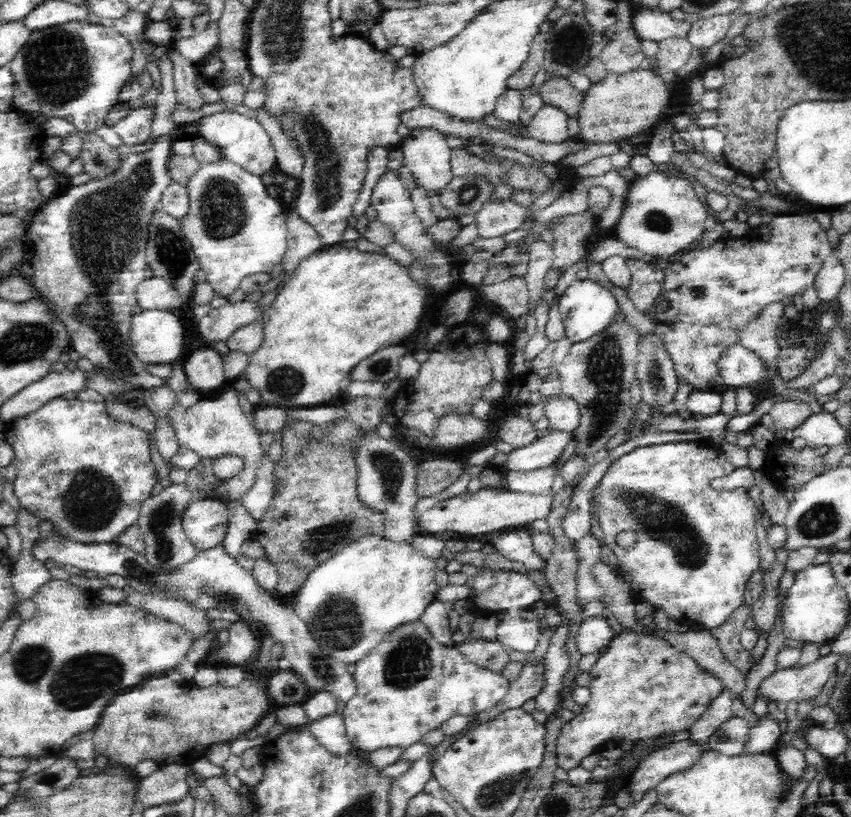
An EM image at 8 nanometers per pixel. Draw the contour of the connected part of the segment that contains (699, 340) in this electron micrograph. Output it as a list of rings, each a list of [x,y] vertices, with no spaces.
[[[784,214],[770,227],[769,241],[762,241],[760,238],[744,240],[744,236],[736,237],[736,240],[732,240],[730,236],[728,240],[726,235],[714,246],[688,252],[680,256],[680,260],[670,268],[666,268],[666,284],[663,284],[663,288],[666,290],[668,308],[665,313],[653,313],[655,308],[652,305],[646,316],[654,323],[653,333],[659,334],[665,344],[663,347],[673,360],[677,382],[692,384],[694,391],[715,391],[721,395],[722,386],[713,384],[716,382],[717,371],[720,370],[720,352],[728,346],[736,345],[738,332],[742,332],[752,320],[759,317],[768,304],[780,302],[786,296],[800,296],[813,286],[818,270],[822,268],[826,258],[834,254],[826,229],[812,217]]]

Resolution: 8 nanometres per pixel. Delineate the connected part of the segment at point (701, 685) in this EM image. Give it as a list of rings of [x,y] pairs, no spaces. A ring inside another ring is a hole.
[[[636,632],[616,634],[589,673],[592,675],[590,698],[579,715],[564,723],[557,738],[557,765],[564,770],[581,766],[582,758],[600,752],[610,741],[618,744],[625,738],[636,743],[689,729],[725,687],[719,678],[672,643],[658,636]]]

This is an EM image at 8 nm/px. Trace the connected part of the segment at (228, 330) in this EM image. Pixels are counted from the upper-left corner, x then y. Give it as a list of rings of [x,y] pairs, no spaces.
[[[242,300],[237,303],[226,303],[217,309],[210,309],[208,314],[200,318],[197,332],[202,342],[209,346],[213,342],[225,342],[238,327],[260,320],[262,312],[258,303]]]

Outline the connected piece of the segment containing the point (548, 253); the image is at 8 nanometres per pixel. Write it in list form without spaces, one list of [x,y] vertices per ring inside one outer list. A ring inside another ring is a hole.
[[[534,240],[529,246],[529,264],[525,279],[528,287],[528,311],[529,316],[533,315],[540,291],[542,290],[543,278],[548,272],[549,266],[553,260],[552,248],[548,243],[540,240]]]

